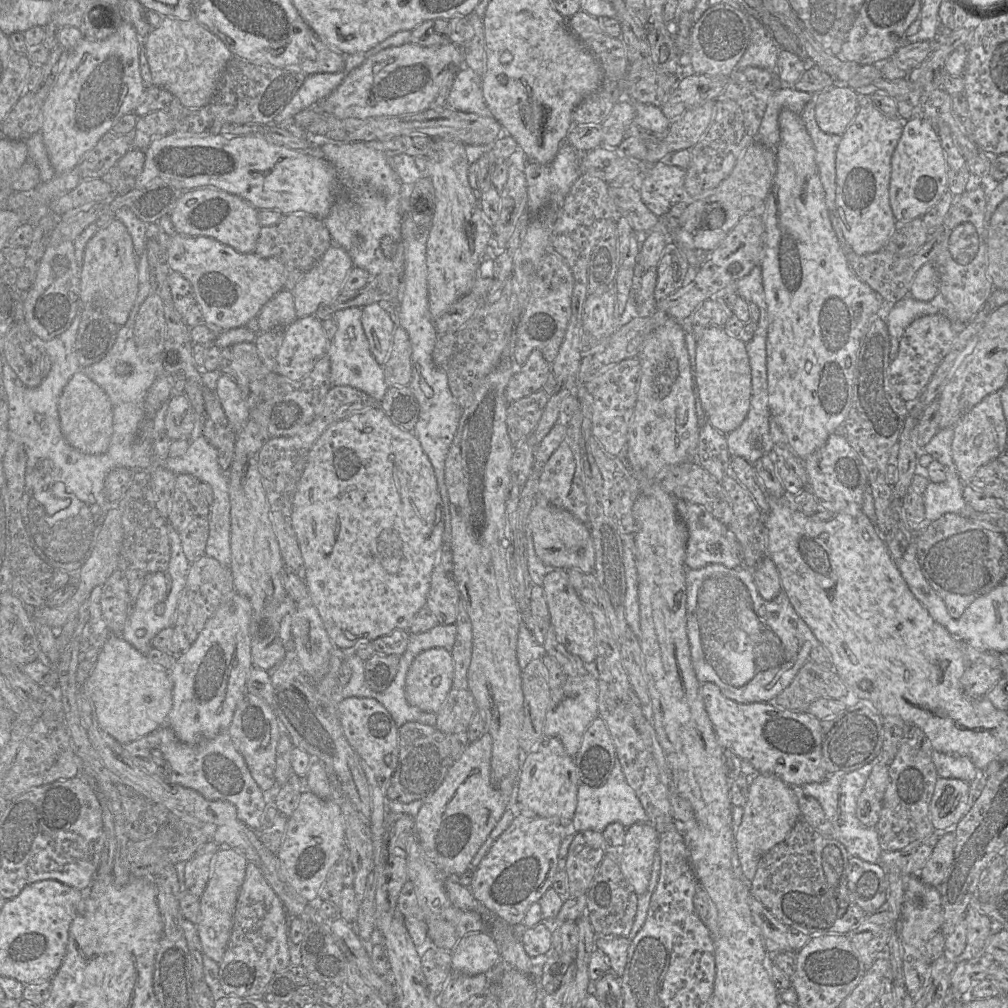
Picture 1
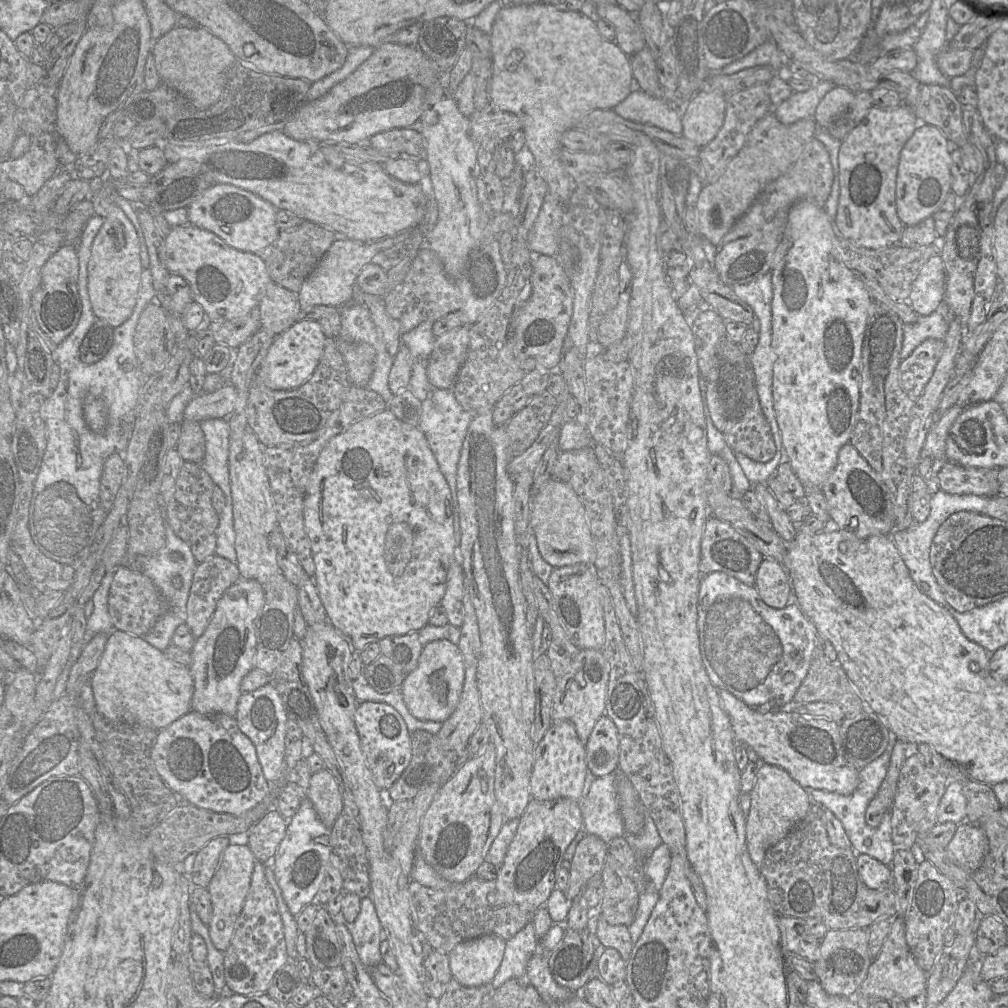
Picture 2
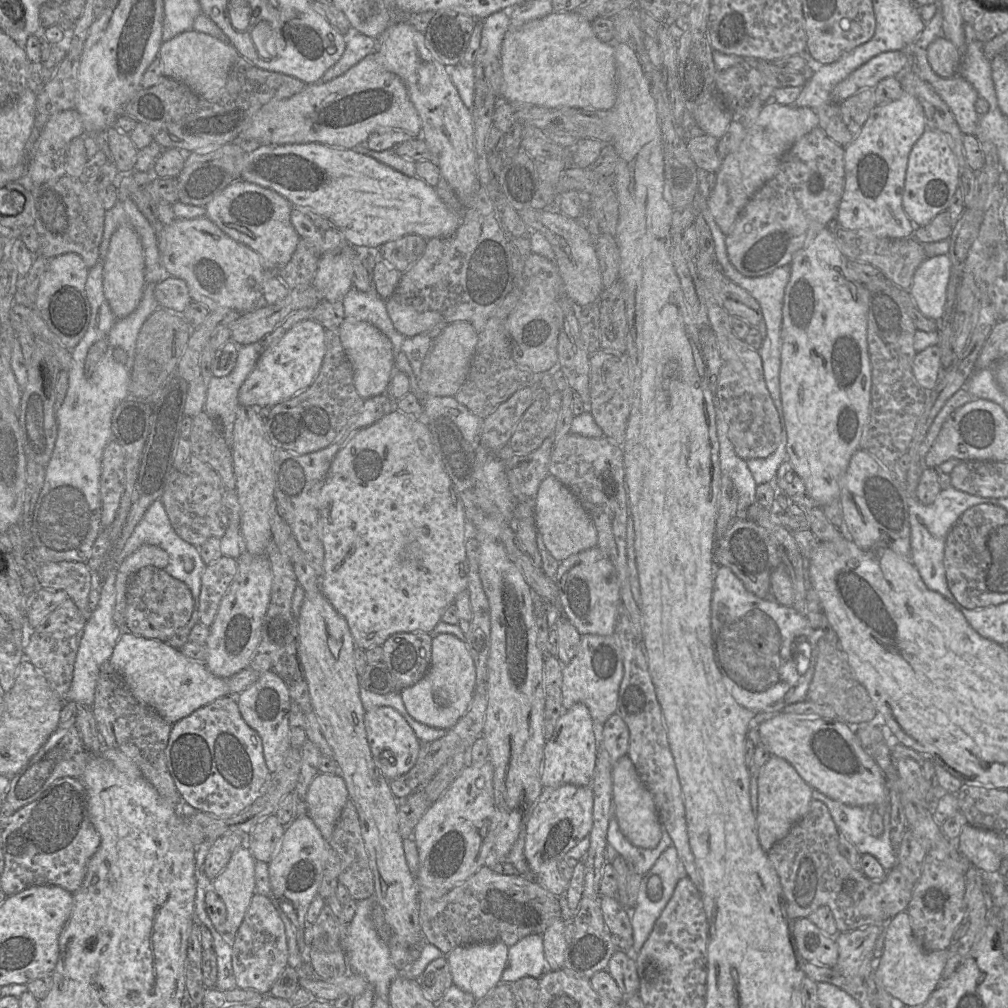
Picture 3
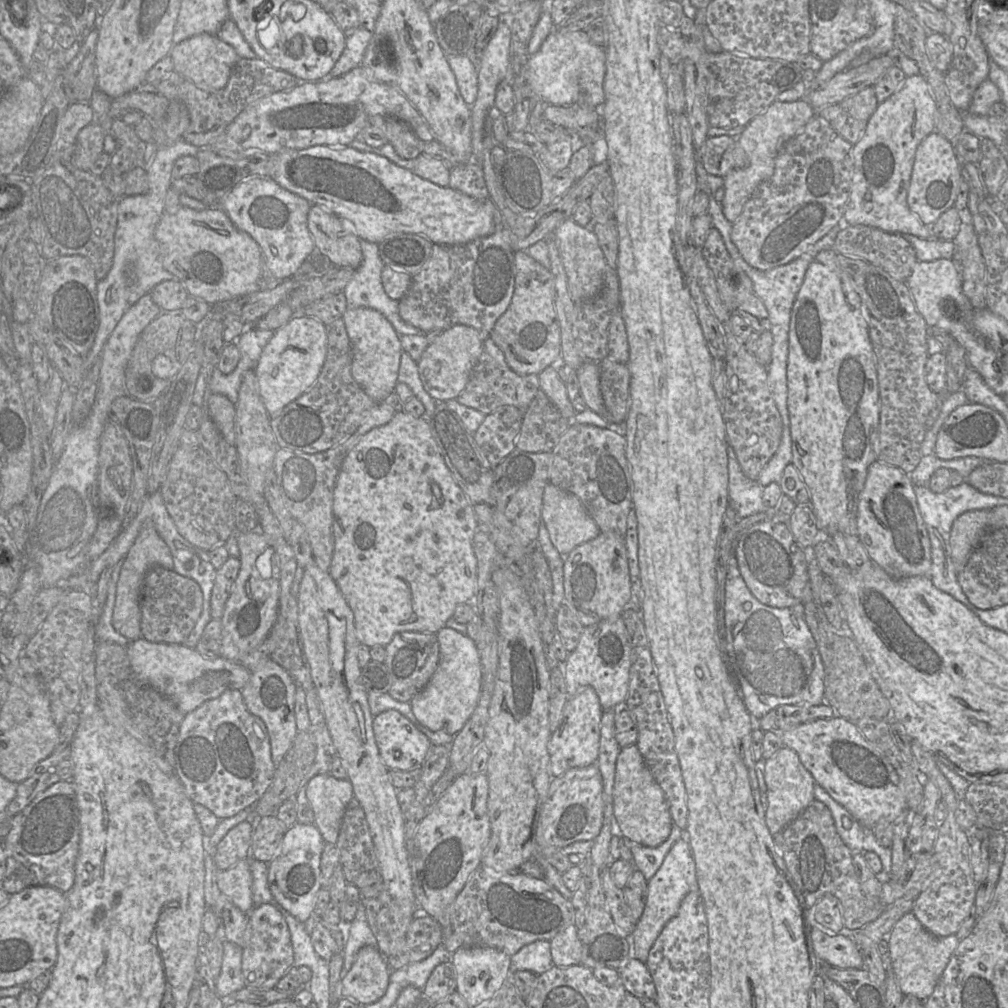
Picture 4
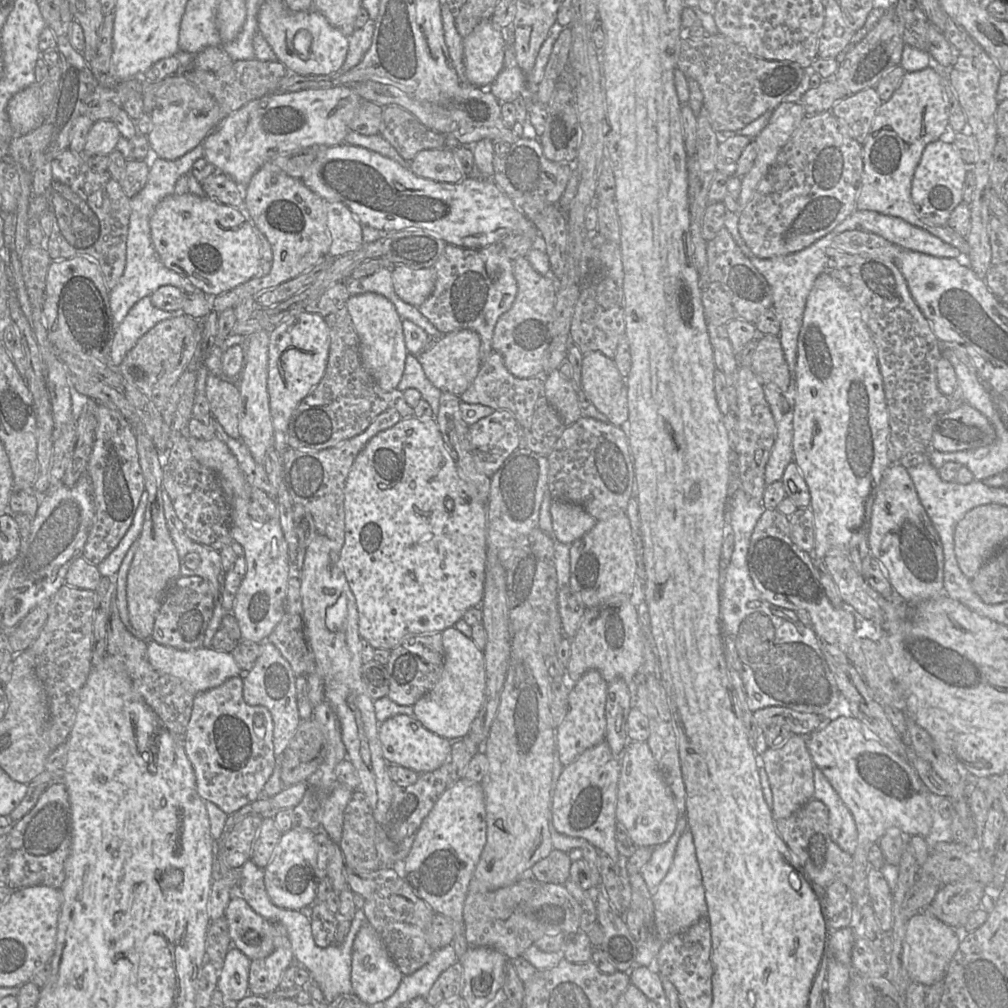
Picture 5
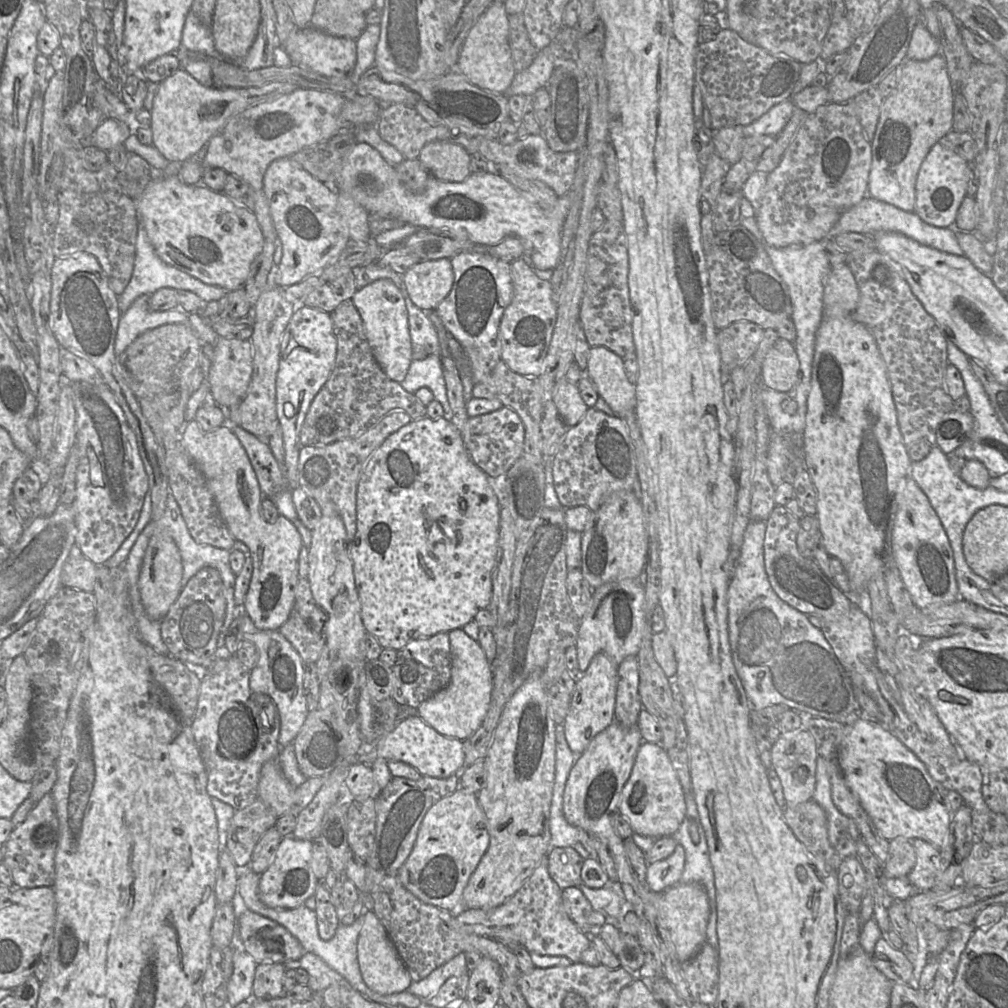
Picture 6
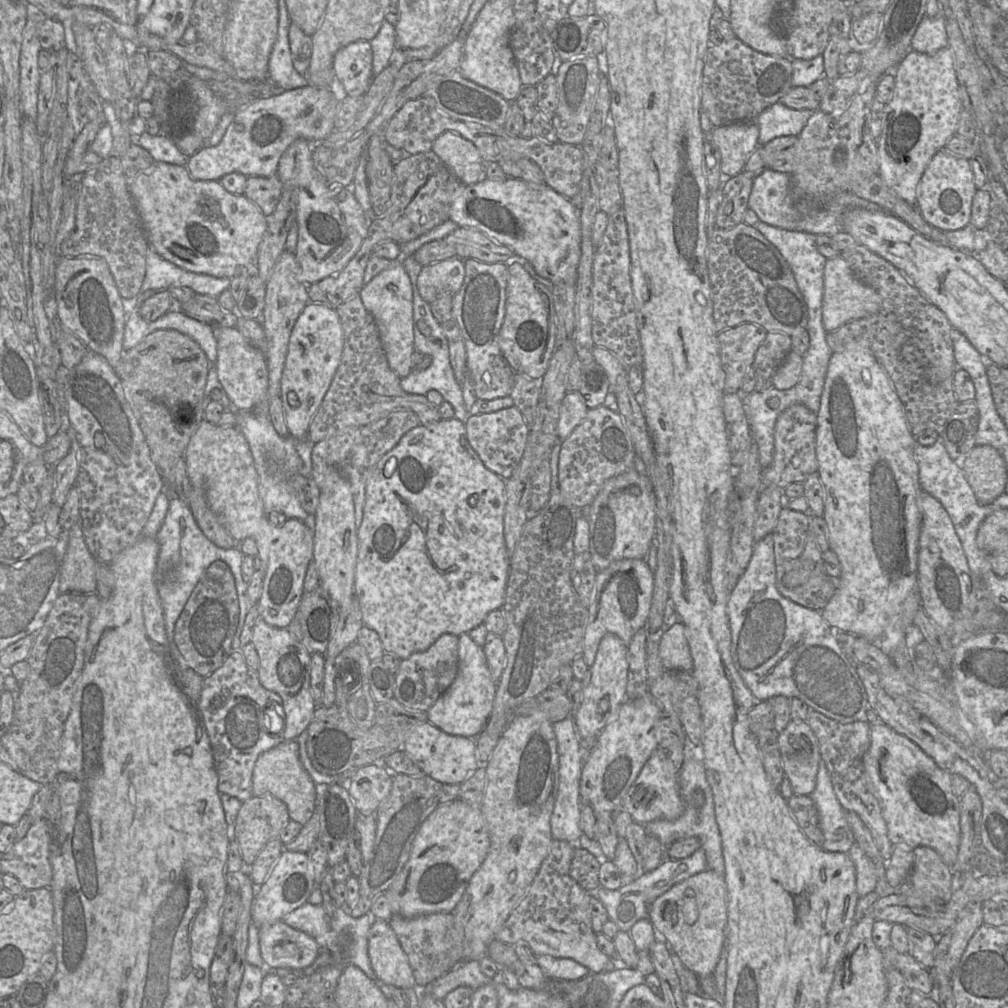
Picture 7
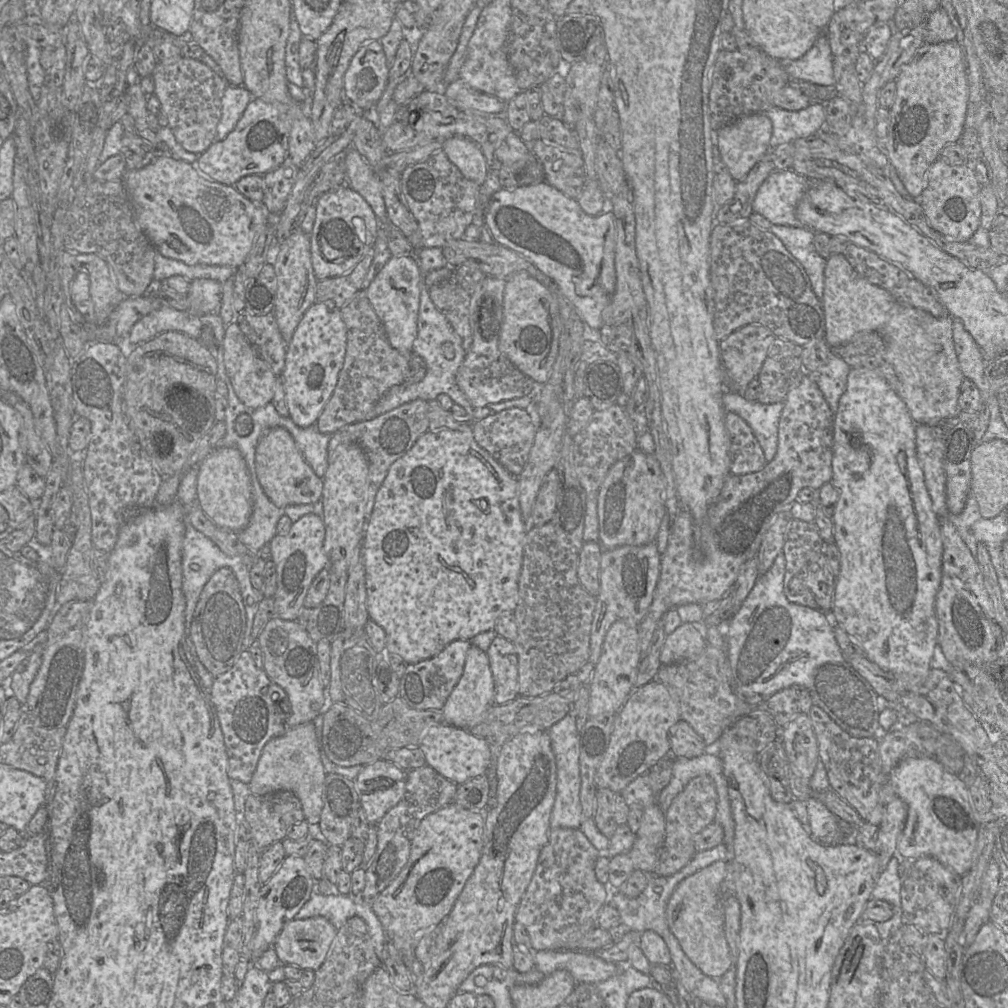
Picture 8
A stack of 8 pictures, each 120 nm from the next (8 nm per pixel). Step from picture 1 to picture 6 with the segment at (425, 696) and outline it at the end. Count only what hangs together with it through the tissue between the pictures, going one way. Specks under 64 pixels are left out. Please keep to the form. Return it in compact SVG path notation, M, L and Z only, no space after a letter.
M462 628L451 630L448 635L451 647L450 682L423 701L416 711L425 723L441 735L463 741L476 732L489 710L493 672L480 644L469 637Z

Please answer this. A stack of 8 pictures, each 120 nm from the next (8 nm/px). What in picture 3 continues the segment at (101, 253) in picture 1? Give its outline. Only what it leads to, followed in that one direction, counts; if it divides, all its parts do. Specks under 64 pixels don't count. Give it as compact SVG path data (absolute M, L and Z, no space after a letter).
M120 225L111 236L103 265L104 295L117 319L125 318L137 308L145 285L145 259L140 238L130 225Z

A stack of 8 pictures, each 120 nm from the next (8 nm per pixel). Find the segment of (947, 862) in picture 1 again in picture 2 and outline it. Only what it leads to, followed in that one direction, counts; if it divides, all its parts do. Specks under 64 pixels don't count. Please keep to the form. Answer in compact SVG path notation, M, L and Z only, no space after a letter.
M962 822L946 851L956 865L967 871L977 871L989 852L989 841L979 825Z

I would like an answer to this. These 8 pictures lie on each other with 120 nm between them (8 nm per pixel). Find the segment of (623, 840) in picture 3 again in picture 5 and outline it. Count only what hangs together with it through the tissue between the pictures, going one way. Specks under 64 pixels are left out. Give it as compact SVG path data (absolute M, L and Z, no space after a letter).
M679 815L676 828L669 840L653 848L650 860L641 868L642 875L650 893L653 895L672 864L679 838L687 829L685 815Z

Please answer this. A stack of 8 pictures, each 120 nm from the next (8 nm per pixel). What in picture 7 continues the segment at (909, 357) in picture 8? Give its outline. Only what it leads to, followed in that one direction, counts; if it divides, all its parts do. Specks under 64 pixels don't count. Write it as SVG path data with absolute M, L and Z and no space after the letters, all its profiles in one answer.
M842 256L826 260L822 303L822 323L826 332L835 331L847 322L873 315L879 311L880 306L881 297L878 292L861 282Z

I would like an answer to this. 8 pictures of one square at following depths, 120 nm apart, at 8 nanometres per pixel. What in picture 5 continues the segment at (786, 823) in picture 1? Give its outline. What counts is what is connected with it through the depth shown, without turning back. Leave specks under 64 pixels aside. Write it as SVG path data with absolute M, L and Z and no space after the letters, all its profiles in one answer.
M793 735L779 749L768 748L760 756L760 764L765 769L772 791L771 807L774 821L790 817L814 797L815 765L806 745L806 736Z

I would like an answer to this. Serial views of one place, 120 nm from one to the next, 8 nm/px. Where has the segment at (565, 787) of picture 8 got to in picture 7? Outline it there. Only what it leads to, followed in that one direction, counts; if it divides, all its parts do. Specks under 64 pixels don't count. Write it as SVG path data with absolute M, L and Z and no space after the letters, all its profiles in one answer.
M569 714L564 720L553 723L552 727L557 741L559 771L557 795L550 817L552 839L567 841L575 847L581 847L594 855L599 861L605 862L607 859L599 842L596 839L588 838L580 828L580 777L584 761L580 756L580 744L575 734L573 717Z

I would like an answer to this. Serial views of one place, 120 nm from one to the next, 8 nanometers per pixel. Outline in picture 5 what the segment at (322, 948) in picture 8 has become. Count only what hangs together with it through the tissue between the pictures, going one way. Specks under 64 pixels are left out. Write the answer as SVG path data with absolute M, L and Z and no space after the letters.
M238 893L231 897L224 917L232 946L251 960L271 954L274 949L273 924L256 913Z

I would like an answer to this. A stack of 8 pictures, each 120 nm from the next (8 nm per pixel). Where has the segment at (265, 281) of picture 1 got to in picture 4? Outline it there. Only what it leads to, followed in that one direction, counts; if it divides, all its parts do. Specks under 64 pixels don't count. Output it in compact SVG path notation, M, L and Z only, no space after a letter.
M181 206L175 213L164 212L155 238L163 267L185 285L189 296L213 305L260 289L261 248L247 232L235 226L221 207L197 211Z

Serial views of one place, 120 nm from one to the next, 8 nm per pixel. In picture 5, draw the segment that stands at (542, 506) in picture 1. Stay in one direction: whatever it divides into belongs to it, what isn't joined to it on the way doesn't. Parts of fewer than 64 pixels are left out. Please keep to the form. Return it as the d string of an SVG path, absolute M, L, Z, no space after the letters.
M556 499L551 502L550 514L555 540L568 545L582 538L597 522L581 506Z

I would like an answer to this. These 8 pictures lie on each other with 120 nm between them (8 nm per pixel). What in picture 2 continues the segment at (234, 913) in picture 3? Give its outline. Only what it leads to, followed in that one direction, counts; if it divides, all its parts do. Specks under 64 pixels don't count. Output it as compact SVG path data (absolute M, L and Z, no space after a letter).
M229 845L224 850L215 874L207 887L212 905L212 918L208 925L209 935L213 945L221 952L225 952L230 945L250 887L256 861L248 845Z

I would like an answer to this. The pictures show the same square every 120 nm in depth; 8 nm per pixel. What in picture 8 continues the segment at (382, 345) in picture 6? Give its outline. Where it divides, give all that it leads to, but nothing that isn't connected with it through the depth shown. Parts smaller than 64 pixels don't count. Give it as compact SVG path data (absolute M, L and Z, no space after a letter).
M413 255L392 256L366 290L391 346L402 354L414 354L413 344L418 333L420 280L420 269Z

